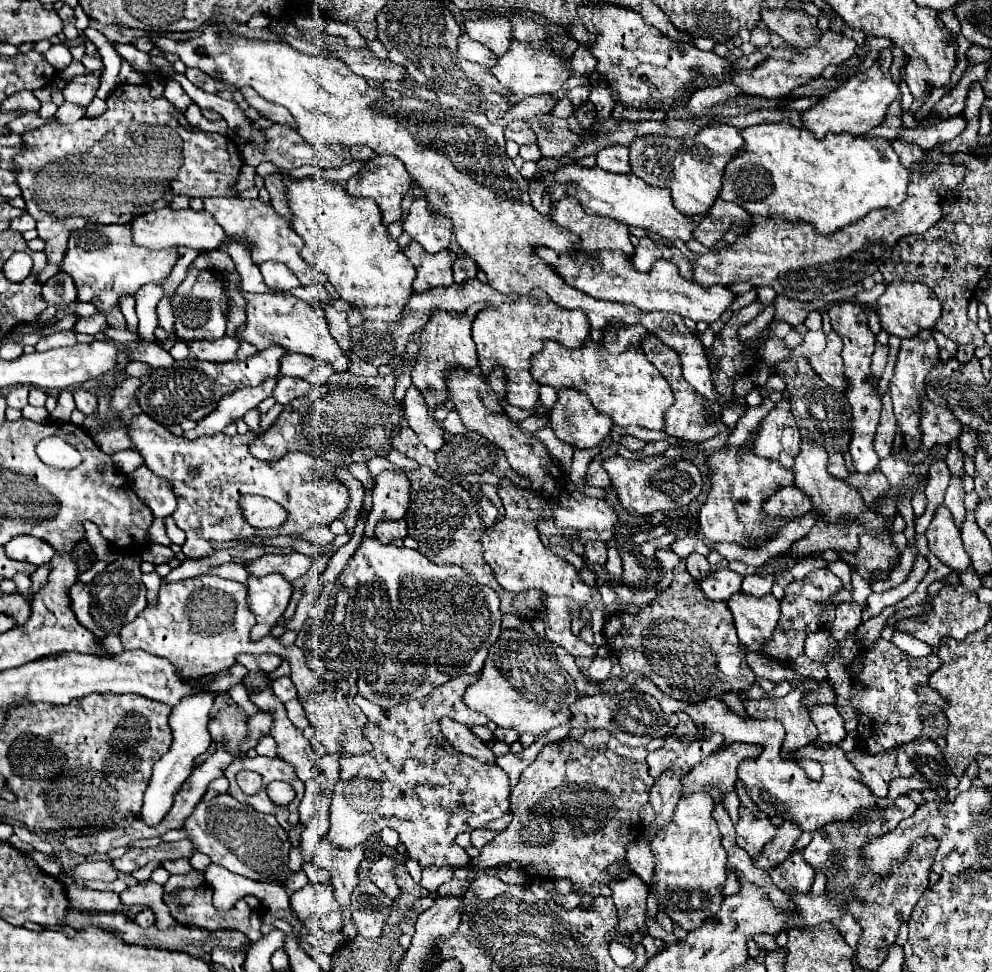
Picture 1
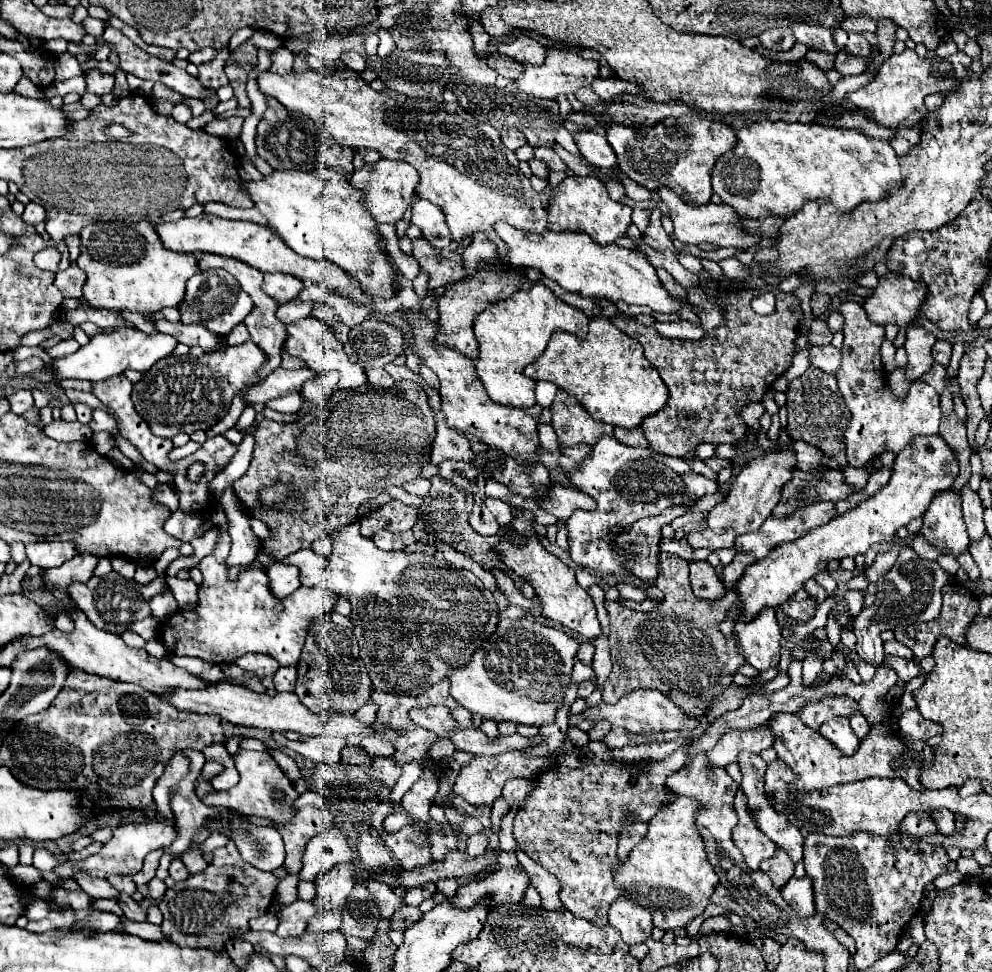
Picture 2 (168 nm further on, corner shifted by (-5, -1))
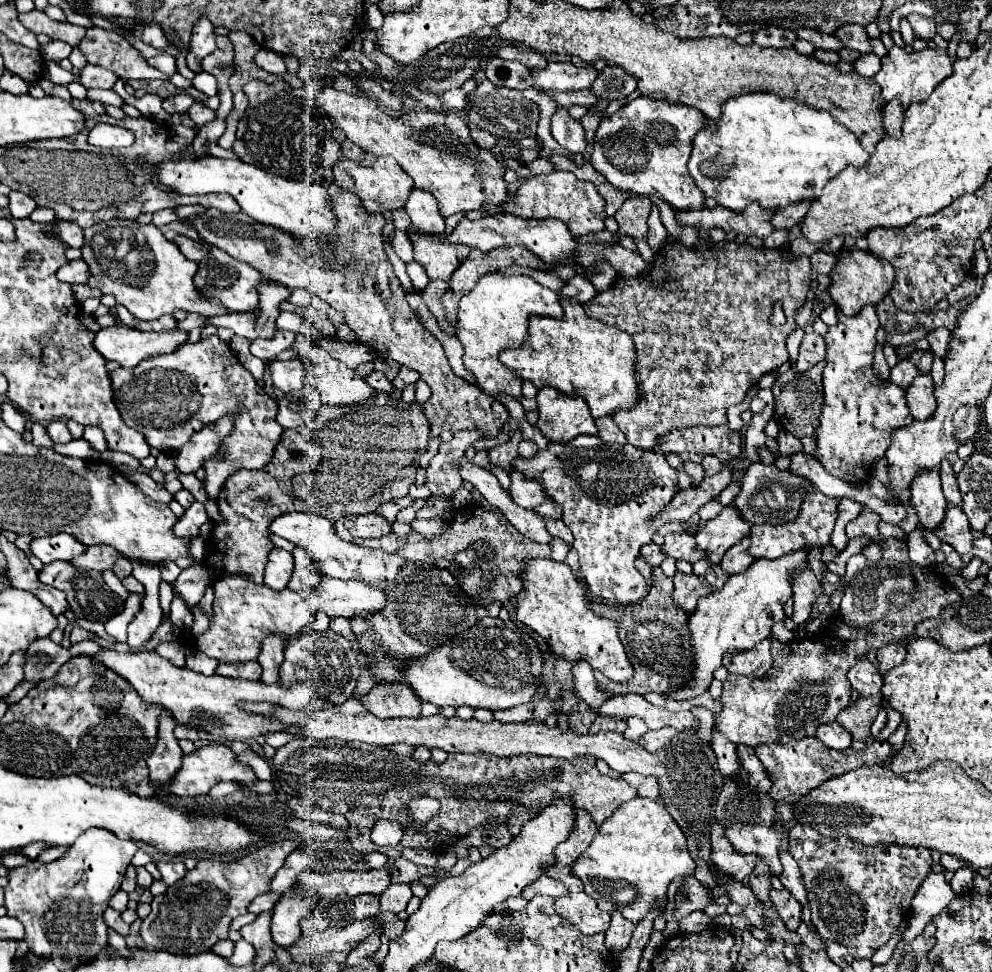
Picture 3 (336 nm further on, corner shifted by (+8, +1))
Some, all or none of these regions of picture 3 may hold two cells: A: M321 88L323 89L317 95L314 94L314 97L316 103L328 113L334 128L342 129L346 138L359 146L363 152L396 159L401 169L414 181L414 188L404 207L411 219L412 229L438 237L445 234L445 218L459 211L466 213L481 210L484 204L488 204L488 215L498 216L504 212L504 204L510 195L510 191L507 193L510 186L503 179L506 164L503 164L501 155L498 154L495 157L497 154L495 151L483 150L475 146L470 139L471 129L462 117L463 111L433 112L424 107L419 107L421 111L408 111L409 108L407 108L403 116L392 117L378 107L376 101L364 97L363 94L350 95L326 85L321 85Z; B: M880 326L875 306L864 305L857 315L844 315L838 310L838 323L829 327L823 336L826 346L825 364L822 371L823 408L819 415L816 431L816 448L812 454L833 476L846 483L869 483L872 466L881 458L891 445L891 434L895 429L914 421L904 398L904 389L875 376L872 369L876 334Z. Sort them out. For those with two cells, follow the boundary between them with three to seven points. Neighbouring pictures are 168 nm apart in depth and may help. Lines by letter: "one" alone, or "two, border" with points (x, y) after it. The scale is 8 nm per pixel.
A: two, border (414, 188), (427, 190), (434, 197), (440, 214), (444, 218)
B: one

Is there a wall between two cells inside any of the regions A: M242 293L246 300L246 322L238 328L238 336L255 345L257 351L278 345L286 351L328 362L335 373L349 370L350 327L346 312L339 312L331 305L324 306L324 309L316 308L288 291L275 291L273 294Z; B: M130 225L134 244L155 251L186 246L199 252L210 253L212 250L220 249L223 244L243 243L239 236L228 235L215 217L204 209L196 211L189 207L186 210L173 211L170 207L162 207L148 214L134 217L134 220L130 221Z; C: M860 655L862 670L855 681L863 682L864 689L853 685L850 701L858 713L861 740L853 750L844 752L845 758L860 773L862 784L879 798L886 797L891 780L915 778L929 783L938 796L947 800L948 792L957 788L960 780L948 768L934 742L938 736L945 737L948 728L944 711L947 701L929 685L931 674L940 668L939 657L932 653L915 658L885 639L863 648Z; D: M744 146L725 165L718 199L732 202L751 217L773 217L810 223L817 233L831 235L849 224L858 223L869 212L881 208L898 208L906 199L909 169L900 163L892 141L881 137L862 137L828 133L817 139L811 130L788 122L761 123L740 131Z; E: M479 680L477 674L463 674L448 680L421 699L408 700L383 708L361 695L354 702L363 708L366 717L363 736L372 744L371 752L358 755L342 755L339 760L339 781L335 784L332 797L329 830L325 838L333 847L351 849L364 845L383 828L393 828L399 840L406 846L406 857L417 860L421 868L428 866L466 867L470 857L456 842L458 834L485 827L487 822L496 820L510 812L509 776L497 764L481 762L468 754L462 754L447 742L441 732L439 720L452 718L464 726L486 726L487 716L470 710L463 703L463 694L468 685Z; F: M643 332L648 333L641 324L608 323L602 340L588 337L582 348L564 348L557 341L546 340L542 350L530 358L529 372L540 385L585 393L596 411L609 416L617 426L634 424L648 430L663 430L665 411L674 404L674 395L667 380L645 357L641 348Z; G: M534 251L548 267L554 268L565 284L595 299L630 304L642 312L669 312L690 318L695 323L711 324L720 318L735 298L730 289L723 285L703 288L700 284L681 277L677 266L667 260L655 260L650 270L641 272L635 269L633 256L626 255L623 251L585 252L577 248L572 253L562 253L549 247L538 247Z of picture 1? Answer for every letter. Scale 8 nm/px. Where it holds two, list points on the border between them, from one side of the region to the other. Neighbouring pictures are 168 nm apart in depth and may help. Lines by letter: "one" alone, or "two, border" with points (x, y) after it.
A: two, border (324, 309), (323, 312), (330, 335), (348, 353)
B: one
C: two, border (933, 741), (926, 737), (919, 737), (877, 753), (869, 753), (860, 744)
D: one
E: one
F: one
G: one

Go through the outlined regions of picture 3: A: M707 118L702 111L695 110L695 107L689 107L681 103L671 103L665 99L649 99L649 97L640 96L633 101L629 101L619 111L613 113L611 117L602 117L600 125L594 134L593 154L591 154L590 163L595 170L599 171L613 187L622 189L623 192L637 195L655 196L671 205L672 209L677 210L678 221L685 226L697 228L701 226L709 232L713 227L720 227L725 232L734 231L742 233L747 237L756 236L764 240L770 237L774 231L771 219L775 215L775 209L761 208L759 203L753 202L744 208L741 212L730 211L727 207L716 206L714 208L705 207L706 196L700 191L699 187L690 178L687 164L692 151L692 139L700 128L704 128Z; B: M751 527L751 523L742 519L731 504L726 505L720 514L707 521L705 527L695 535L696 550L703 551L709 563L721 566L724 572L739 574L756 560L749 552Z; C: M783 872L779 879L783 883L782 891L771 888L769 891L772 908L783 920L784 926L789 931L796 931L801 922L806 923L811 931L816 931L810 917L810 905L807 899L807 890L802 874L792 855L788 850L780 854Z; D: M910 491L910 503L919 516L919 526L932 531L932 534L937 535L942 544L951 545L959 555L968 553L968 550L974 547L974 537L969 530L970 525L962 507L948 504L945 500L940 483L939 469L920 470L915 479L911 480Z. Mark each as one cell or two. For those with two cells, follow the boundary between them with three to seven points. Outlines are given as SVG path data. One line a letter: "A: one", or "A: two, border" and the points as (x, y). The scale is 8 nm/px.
A: two, border (704, 208), (685, 209), (677, 212)
B: two, border (748, 537), (744, 537), (734, 544), (718, 564)
C: two, border (786, 888), (799, 903), (799, 917), (802, 921)
D: two, border (948, 504), (943, 511), (943, 517), (939, 525), (931, 530)

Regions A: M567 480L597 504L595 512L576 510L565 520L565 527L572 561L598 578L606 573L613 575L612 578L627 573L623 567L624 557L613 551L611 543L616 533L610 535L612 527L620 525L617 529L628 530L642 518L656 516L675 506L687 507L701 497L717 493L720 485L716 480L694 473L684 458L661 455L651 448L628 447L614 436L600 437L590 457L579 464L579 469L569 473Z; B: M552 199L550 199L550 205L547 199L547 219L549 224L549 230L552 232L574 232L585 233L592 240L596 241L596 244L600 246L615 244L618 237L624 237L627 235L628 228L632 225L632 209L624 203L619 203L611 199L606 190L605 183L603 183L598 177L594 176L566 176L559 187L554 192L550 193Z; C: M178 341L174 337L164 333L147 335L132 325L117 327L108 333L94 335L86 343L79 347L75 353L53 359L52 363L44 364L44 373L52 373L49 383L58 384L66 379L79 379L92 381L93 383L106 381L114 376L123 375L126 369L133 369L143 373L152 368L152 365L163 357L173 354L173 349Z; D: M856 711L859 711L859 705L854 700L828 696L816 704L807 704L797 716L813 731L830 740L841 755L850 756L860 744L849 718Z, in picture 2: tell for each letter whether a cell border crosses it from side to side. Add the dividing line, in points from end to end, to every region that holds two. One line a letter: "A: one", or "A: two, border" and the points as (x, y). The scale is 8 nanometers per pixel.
A: one
B: one
C: one
D: two, border (848, 718), (842, 715), (833, 716), (826, 720), (818, 730)

